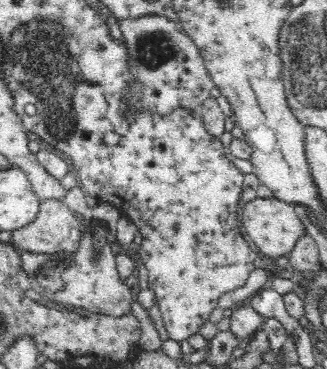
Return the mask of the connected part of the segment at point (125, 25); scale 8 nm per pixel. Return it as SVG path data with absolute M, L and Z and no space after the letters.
M142 16L136 20L118 20L117 22L124 35L124 42L130 55L130 69L134 75L134 86L130 88L132 94L126 94L122 100L124 103L146 107L163 115L172 112L178 107L189 108L198 111L201 104L212 96L214 81L211 79L204 57L194 41L186 33L178 31L176 25L165 16Z

